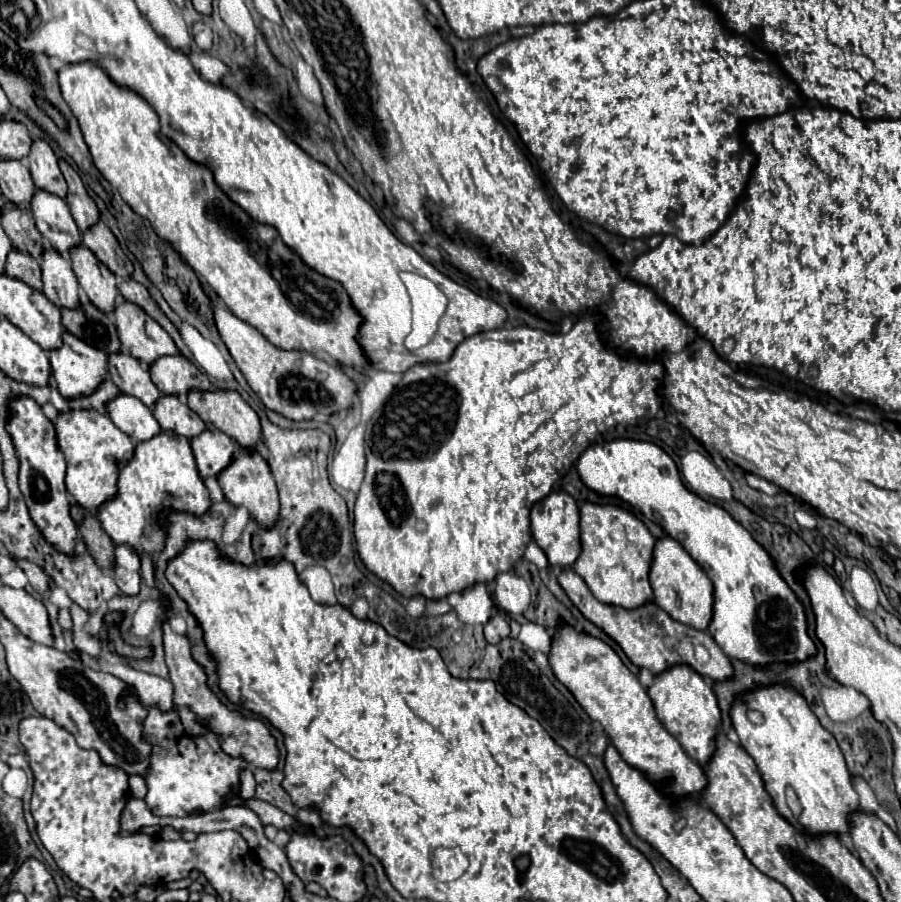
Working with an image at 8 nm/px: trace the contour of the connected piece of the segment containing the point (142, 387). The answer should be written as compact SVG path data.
M117 352L117 354L109 354L107 362L109 362L109 378L115 382L115 386L121 392L129 396L137 396L149 408L157 402L159 390L151 382L149 370L141 360Z

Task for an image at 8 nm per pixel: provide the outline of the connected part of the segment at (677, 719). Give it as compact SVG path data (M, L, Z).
M677 664L653 676L653 684L647 688L647 694L653 700L661 724L679 740L689 758L705 766L715 750L715 734L721 722L721 712L711 684L707 684L703 676L697 674L691 666Z

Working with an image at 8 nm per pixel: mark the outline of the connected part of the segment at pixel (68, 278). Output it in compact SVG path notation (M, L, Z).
M45 246L41 254L41 272L43 292L51 302L55 302L59 308L79 306L79 284L67 256L51 246Z

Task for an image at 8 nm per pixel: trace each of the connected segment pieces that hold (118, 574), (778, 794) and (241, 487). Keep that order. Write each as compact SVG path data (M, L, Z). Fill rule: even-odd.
M115 566L115 570L113 570L113 580L115 580L115 584L121 588L123 594L129 594L129 596L131 596L131 594L137 594L137 592L139 592L141 578L139 578L137 572L129 572L129 570L121 568L121 566Z
M771 684L771 686L759 686L755 690L747 690L743 692L747 694L741 702L741 694L733 700L733 706L729 710L729 716L731 716L731 722L733 722L733 728L741 740L741 746L745 748L745 752L755 760L757 768L759 768L759 774L765 782L765 790L771 794L777 810L801 832L805 834L843 834L843 832L849 832L849 822L847 822L847 814L853 812L853 810L859 810L859 796L857 792L853 790L853 784L851 784L851 774L845 766L845 758L837 746L837 740L833 738L833 734L829 734L821 722L817 722L817 716L813 714L813 710L809 708L807 700L803 698L803 694L799 694L797 690L793 688L787 688L783 684ZM747 708L751 710L759 710L763 712L765 716L765 722L761 726L749 722L747 718ZM791 786L801 802L801 816L795 818L793 812L789 810L787 802L785 802L785 788Z
M239 446L237 452L233 454L233 462L225 470L221 470L221 474L217 476L217 482L219 482L225 498L233 506L245 506L249 510L249 514L263 528L271 528L277 522L277 518L279 518L277 486L275 486L269 464L263 460L263 456L255 448L241 448Z

